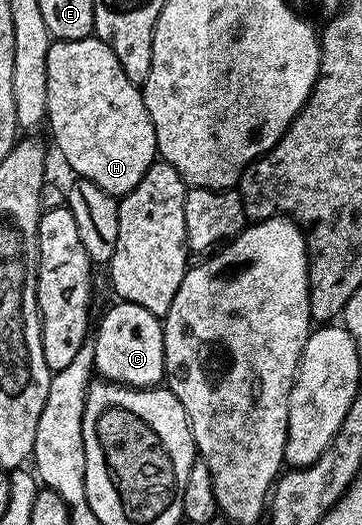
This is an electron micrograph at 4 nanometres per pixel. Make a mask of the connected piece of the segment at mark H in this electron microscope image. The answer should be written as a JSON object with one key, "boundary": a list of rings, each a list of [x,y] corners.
{"boundary":[[[94,35],[76,41],[52,40],[47,59],[46,124],[51,125],[55,145],[67,160],[68,167],[75,172],[74,176],[97,183],[101,191],[112,193],[117,199],[133,191],[133,187],[141,183],[141,175],[145,175],[157,159],[155,132],[149,111],[145,111],[142,88],[134,85],[129,75],[121,71],[117,55],[113,55],[111,48]]]}

